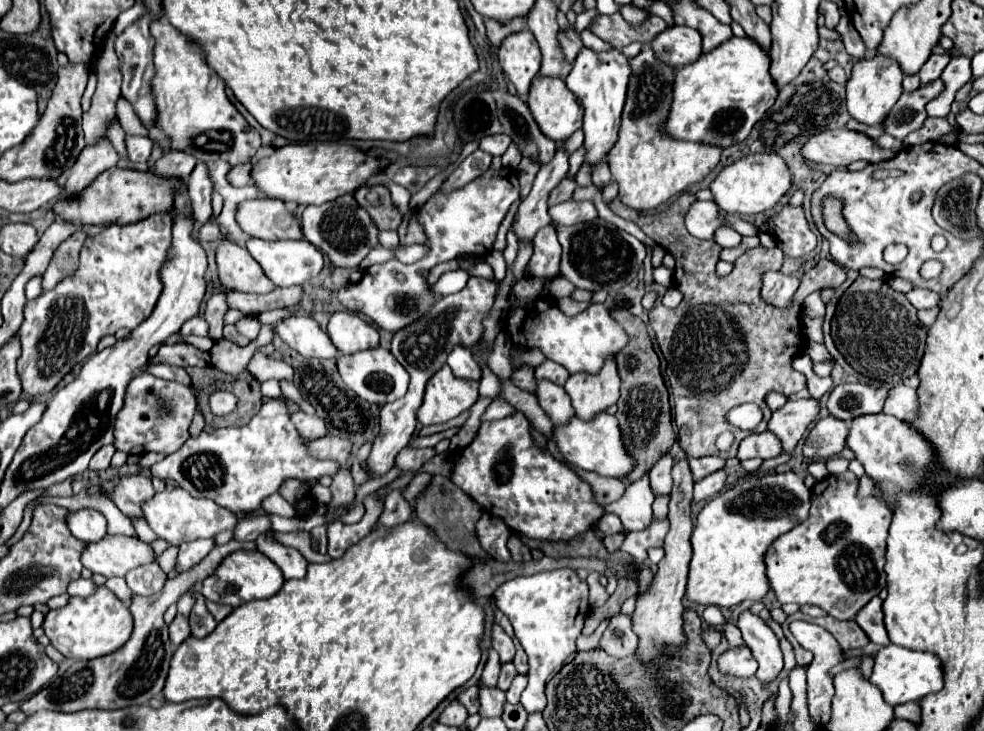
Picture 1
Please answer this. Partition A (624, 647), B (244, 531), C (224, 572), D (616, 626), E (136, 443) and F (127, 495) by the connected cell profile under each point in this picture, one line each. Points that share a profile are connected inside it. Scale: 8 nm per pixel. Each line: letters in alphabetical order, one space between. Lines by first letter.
A D
B
C
E
F

